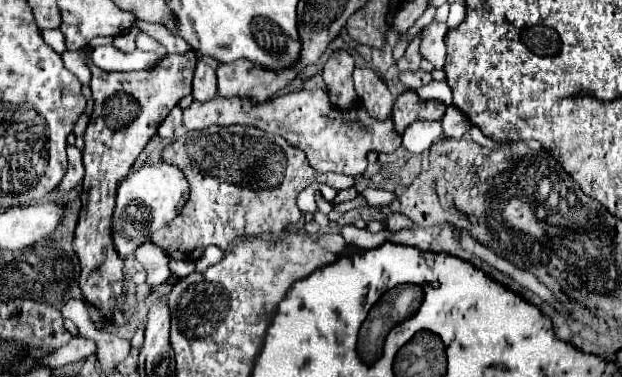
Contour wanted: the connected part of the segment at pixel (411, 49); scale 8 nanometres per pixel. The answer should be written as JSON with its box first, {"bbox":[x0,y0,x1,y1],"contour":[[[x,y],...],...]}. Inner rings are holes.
{"bbox":[397,37,421,71],"contour":[[[415,37],[413,43],[407,47],[405,55],[401,57],[401,61],[397,63],[397,67],[399,67],[401,71],[407,71],[407,69],[409,69],[409,71],[415,71],[415,69],[419,69],[419,61],[421,61],[419,41],[421,41],[421,37]]]}

